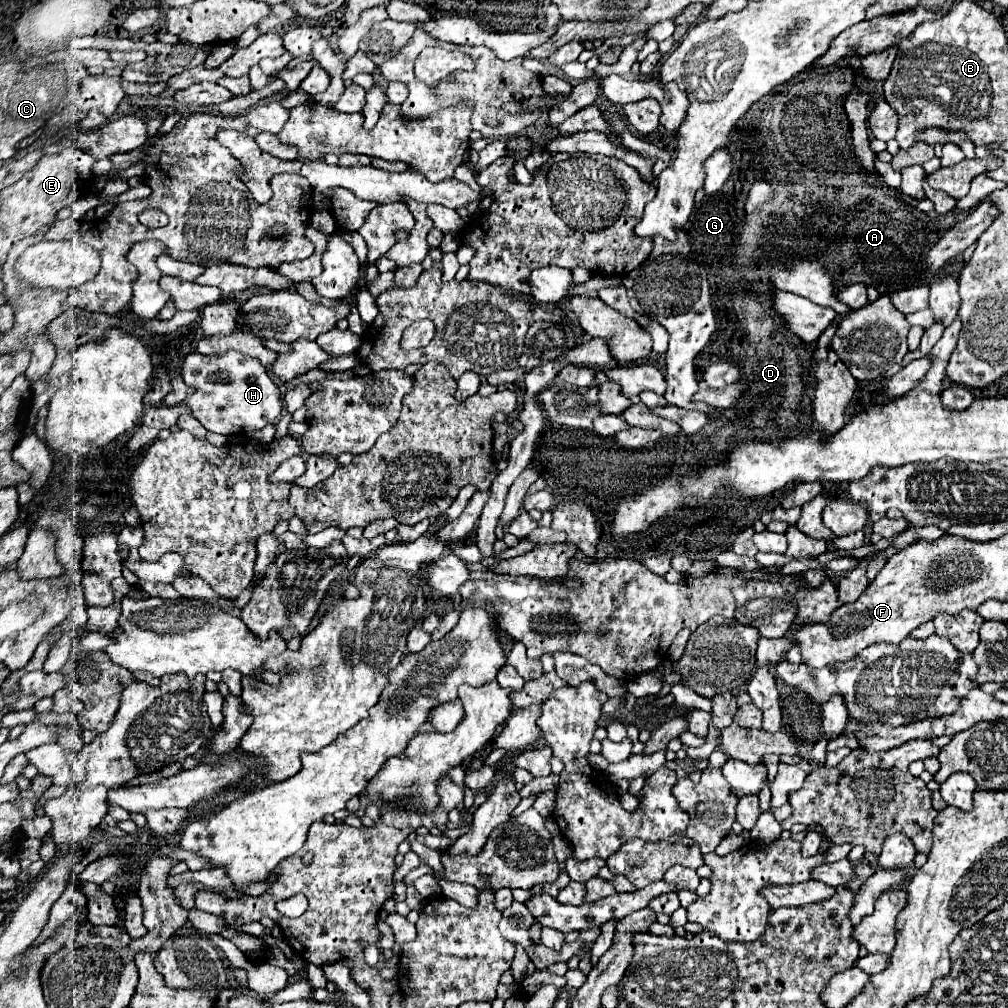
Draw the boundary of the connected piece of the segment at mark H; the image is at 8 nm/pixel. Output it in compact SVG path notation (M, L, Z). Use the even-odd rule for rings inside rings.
M226 352L226 354L188 354L182 366L182 378L194 392L186 398L192 416L216 434L254 432L266 424L276 424L284 410L280 388L270 380L266 368L252 356Z

